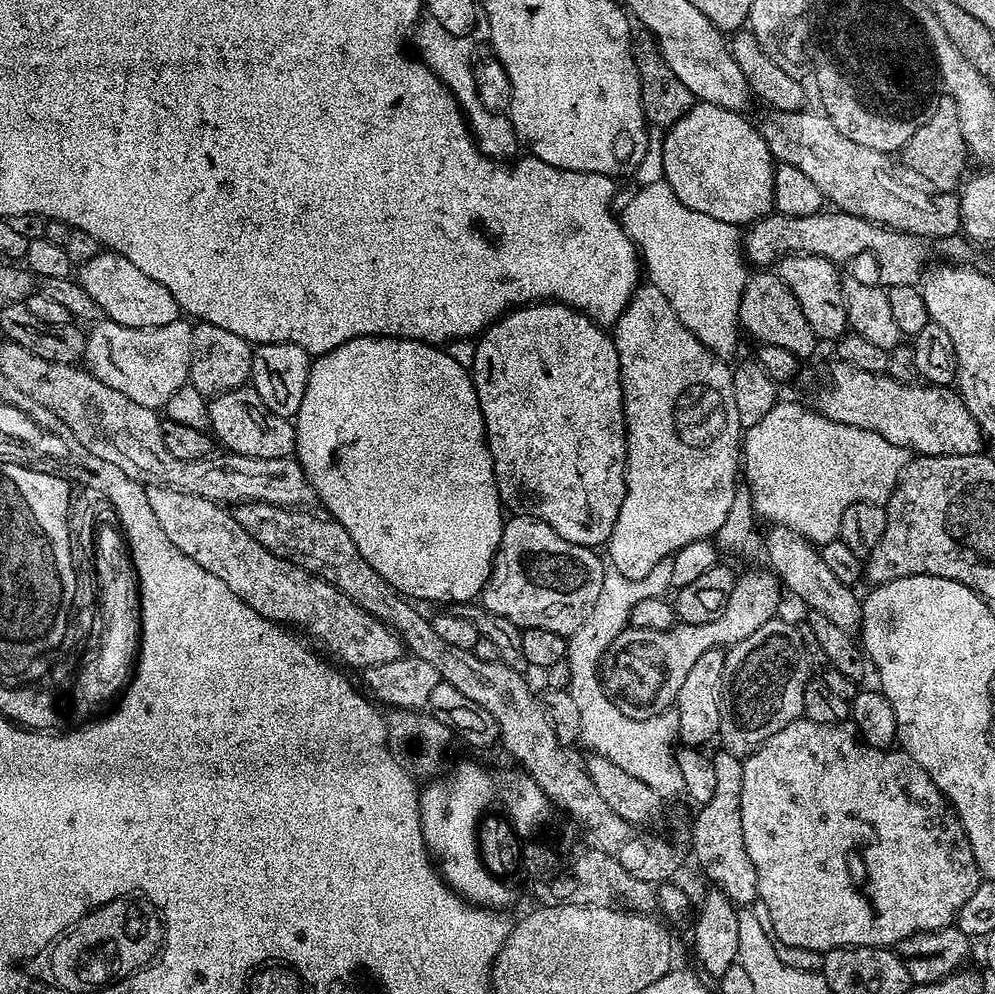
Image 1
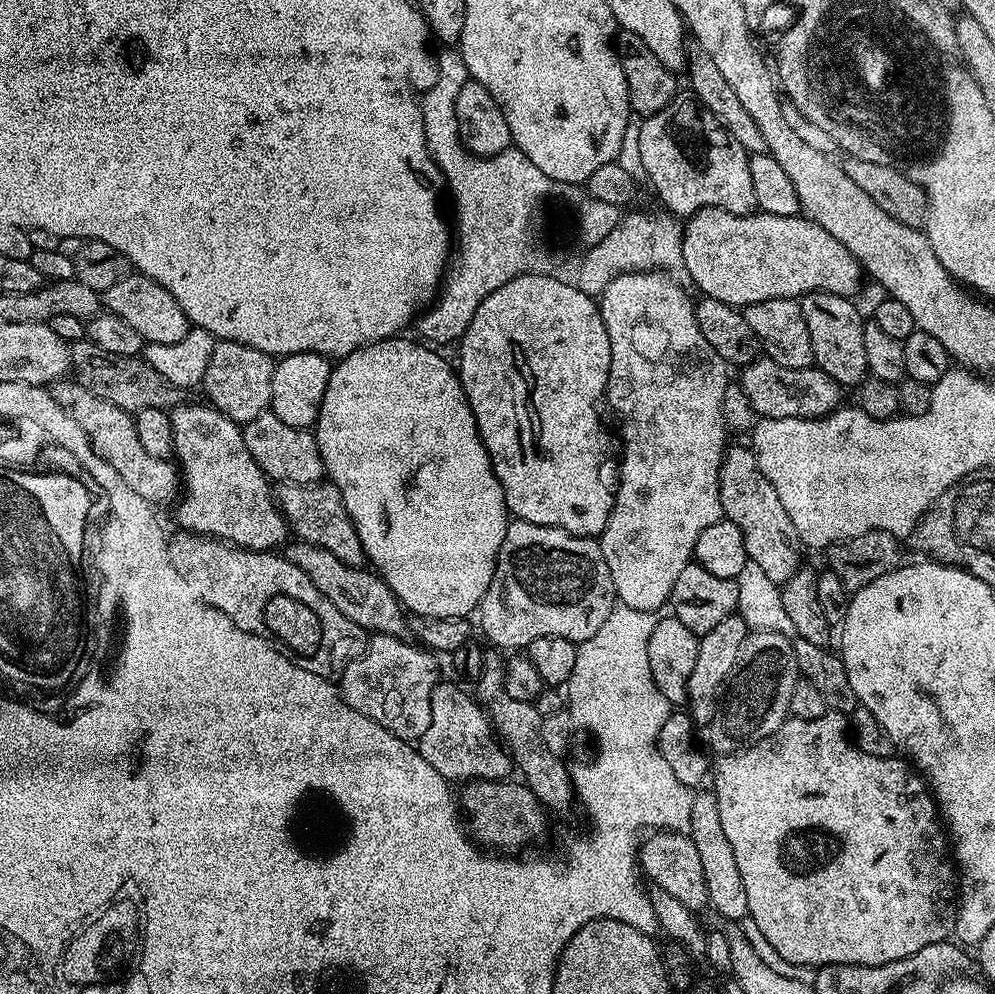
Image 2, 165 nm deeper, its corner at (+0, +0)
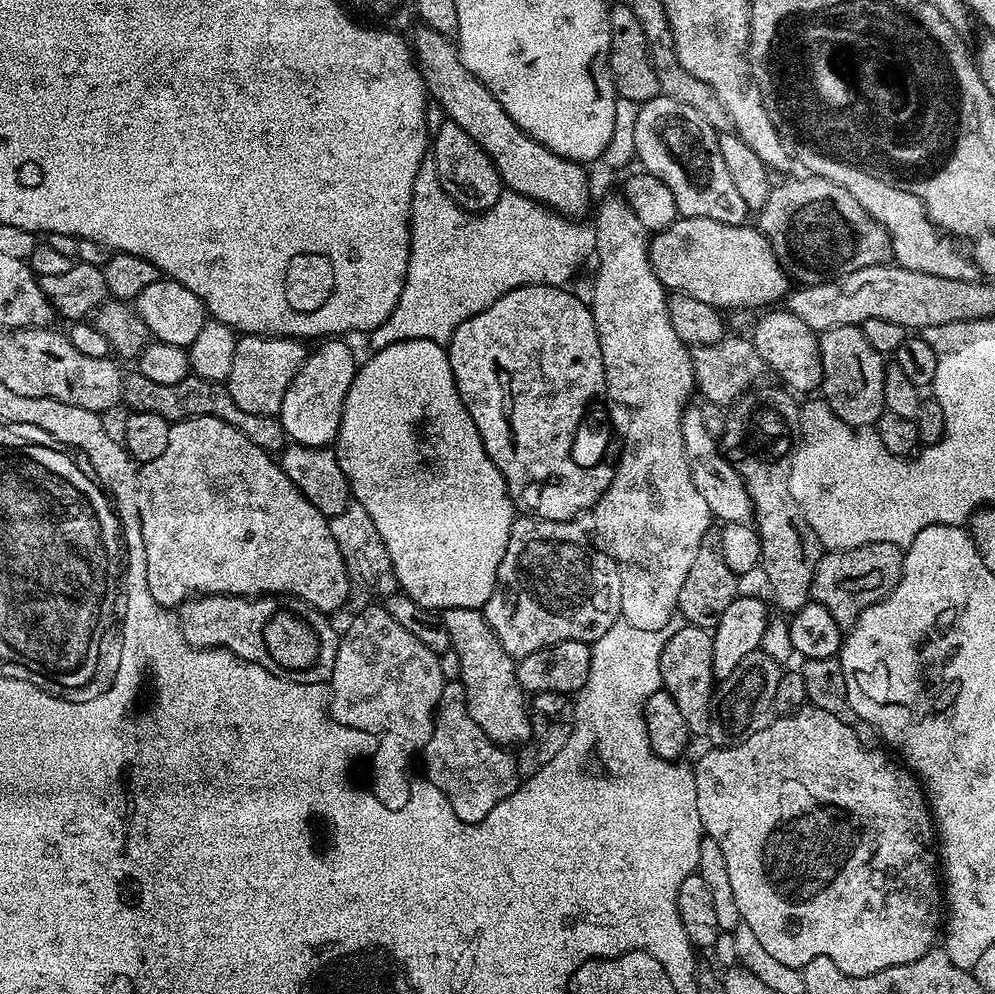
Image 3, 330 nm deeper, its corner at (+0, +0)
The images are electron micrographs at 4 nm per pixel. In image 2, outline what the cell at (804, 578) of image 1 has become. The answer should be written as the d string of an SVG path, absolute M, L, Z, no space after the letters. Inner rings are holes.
M729 447L720 467L720 505L724 511L723 519L734 522L742 530L742 542L746 542L746 554L751 567L765 572L771 582L782 585L801 567L801 537L791 521L790 515L778 498L778 490L762 474L758 458L751 447Z

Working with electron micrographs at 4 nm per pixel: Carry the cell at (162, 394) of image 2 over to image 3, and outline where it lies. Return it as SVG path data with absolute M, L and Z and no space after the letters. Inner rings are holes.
M139 374L129 375L124 382L124 391L122 393L123 403L133 412L149 412L150 414L162 414L169 422L177 420L189 420L199 416L209 416L218 418L230 426L234 426L254 446L258 446L269 454L276 454L285 447L286 437L284 427L280 425L276 416L263 416L262 414L250 414L230 398L227 387L223 383L213 382L211 380L202 380L195 374L190 374L182 382L172 386L163 385L162 382L150 382L150 378Z

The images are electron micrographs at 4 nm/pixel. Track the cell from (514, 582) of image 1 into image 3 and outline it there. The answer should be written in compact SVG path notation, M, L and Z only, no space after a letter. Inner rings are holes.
M531 514L513 519L496 589L482 609L508 655L534 654L534 650L563 640L591 644L621 619L622 590L616 564L597 547L589 525L582 521L538 520Z

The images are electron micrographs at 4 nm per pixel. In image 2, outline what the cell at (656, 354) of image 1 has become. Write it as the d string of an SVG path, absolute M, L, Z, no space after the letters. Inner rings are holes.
M658 271L623 272L621 276L614 278L614 282L606 286L606 290L598 298L602 322L606 322L606 334L610 334L610 374L606 389L606 404L616 411L616 416L620 419L620 436L624 439L624 461L620 464L620 485L615 485L612 513L598 539L602 558L606 558L606 566L610 570L617 601L623 607L643 612L663 609L663 604L665 607L671 601L678 574L682 574L682 570L686 570L686 566L693 563L692 551L698 542L698 534L702 534L706 526L714 526L714 522L718 522L724 515L720 505L720 467L724 461L730 433L724 427L722 418L722 394L726 394L730 383L730 377L728 377L730 365L719 356L713 346L710 346L702 330L699 329L693 298L688 297L672 280L675 279Z

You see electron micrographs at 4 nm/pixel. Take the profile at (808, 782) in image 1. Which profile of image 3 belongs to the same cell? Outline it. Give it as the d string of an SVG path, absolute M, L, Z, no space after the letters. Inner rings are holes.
M811 706L799 708L789 716L777 715L766 730L758 730L758 734L746 738L746 742L729 748L712 746L709 749L694 764L698 818L704 827L705 837L718 842L722 850L741 921L754 930L755 937L762 942L767 954L785 966L801 970L814 962L814 958L830 958L842 974L869 976L914 962L922 958L922 954L933 951L935 944L932 943L935 940L937 943L942 928L942 884L938 879L938 856L934 851L934 821L924 789L903 763L897 762L891 755L883 756L883 751L864 748L851 724L838 722L834 714L826 714L826 710Z

